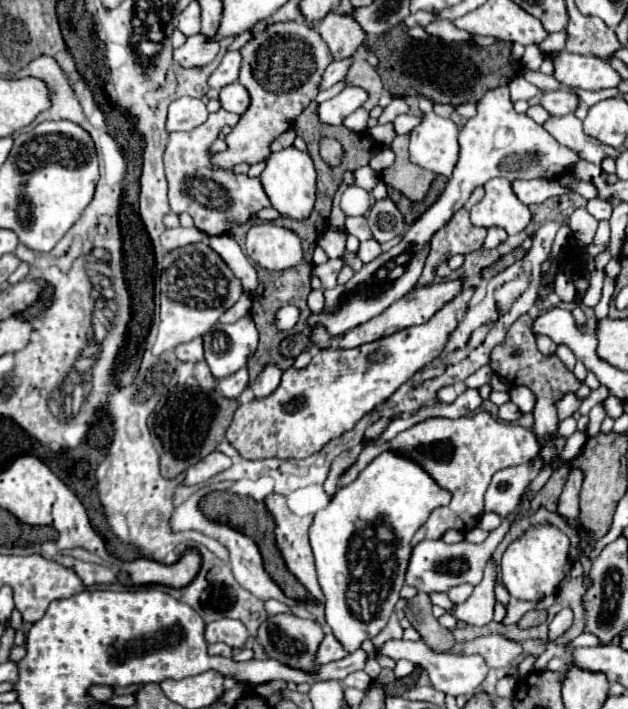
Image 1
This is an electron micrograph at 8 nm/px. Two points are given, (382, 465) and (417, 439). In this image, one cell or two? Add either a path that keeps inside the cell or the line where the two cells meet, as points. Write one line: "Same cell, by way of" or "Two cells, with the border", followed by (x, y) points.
Two cells, with the border (338, 489), (354, 482), (357, 476), (377, 456), (388, 451), (396, 452), (399, 456), (413, 460), (441, 488), (444, 488)

